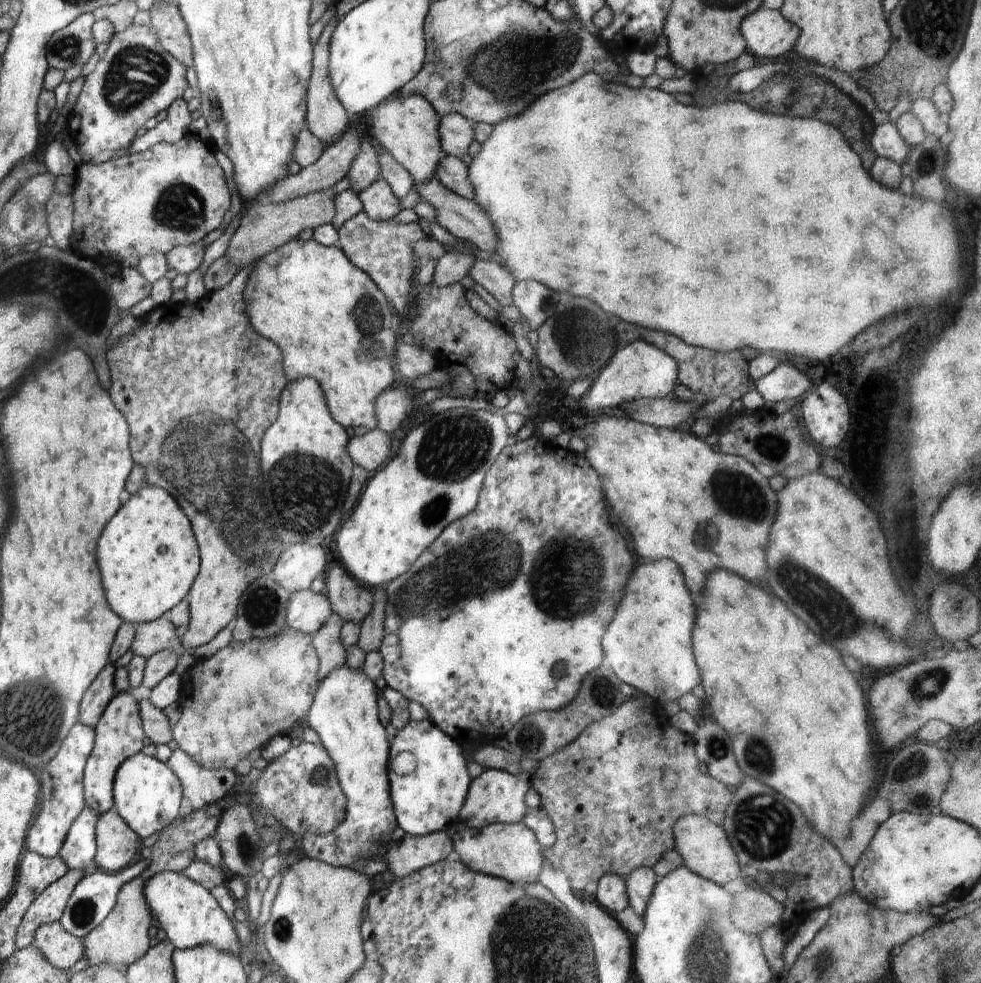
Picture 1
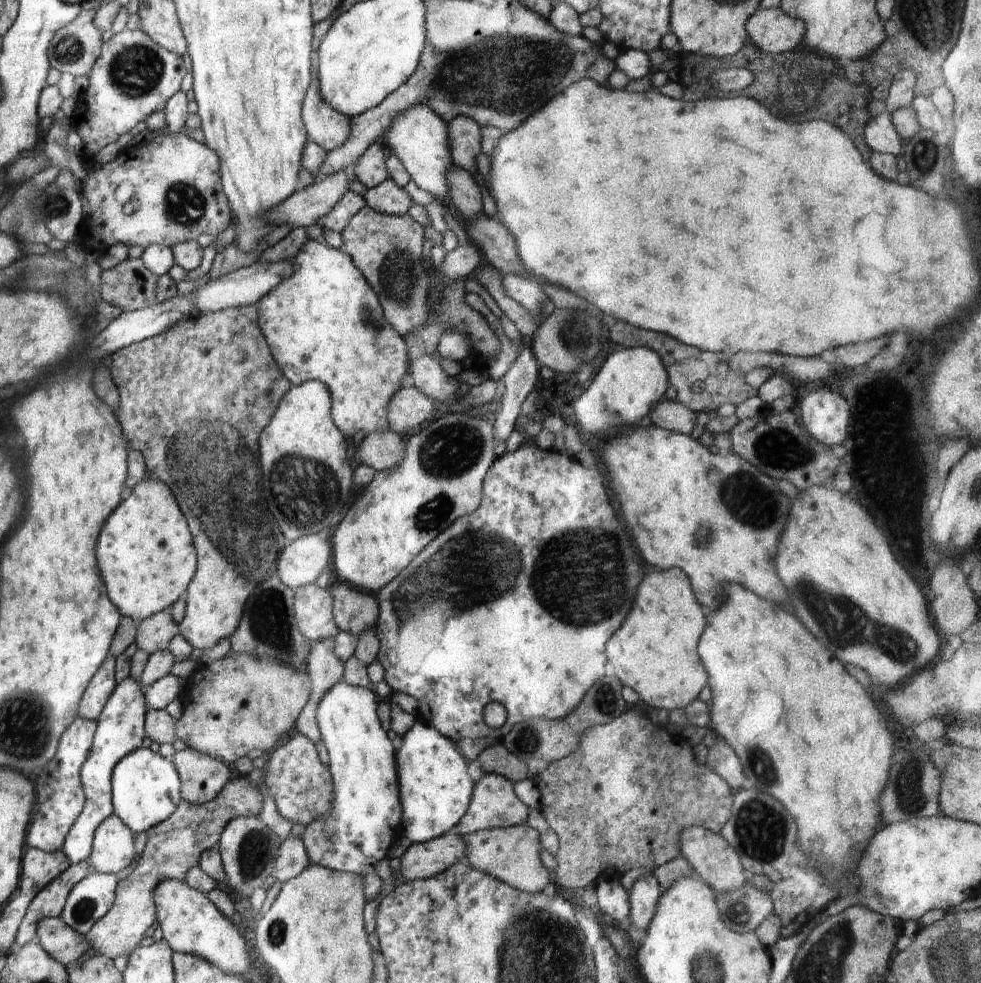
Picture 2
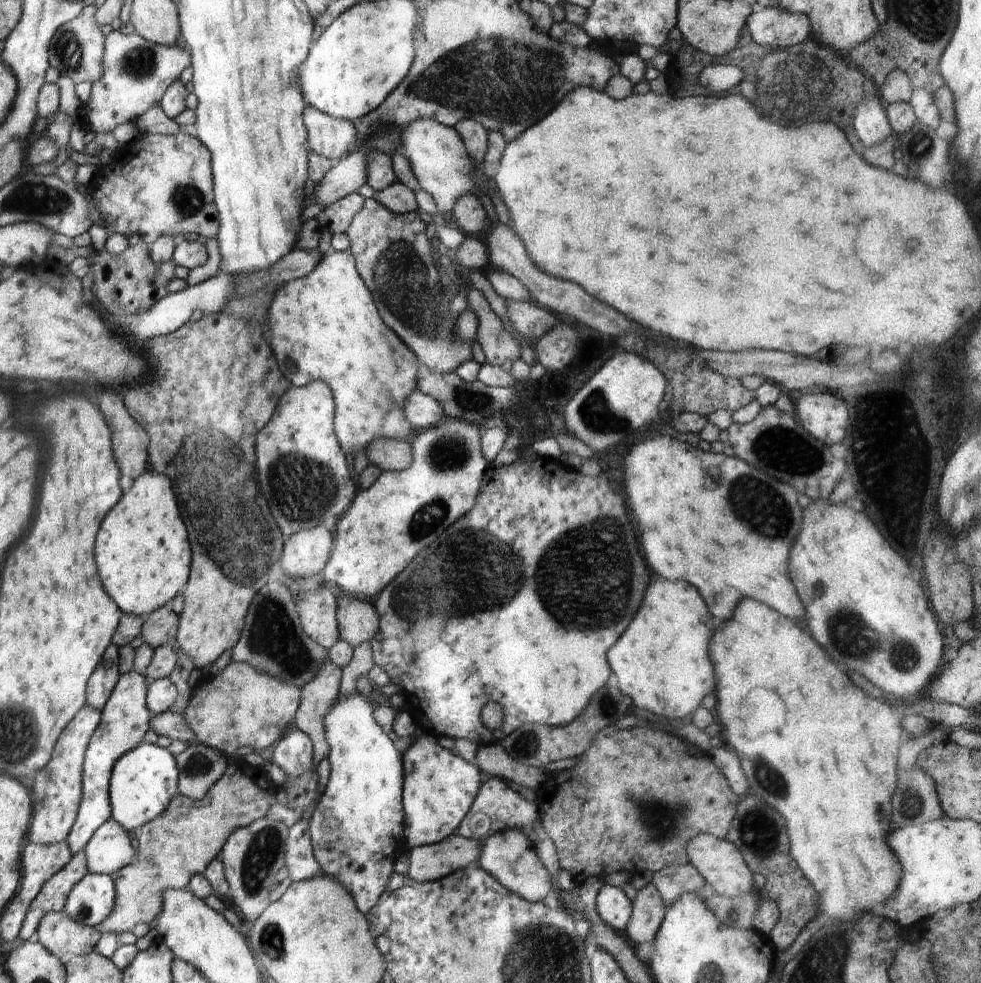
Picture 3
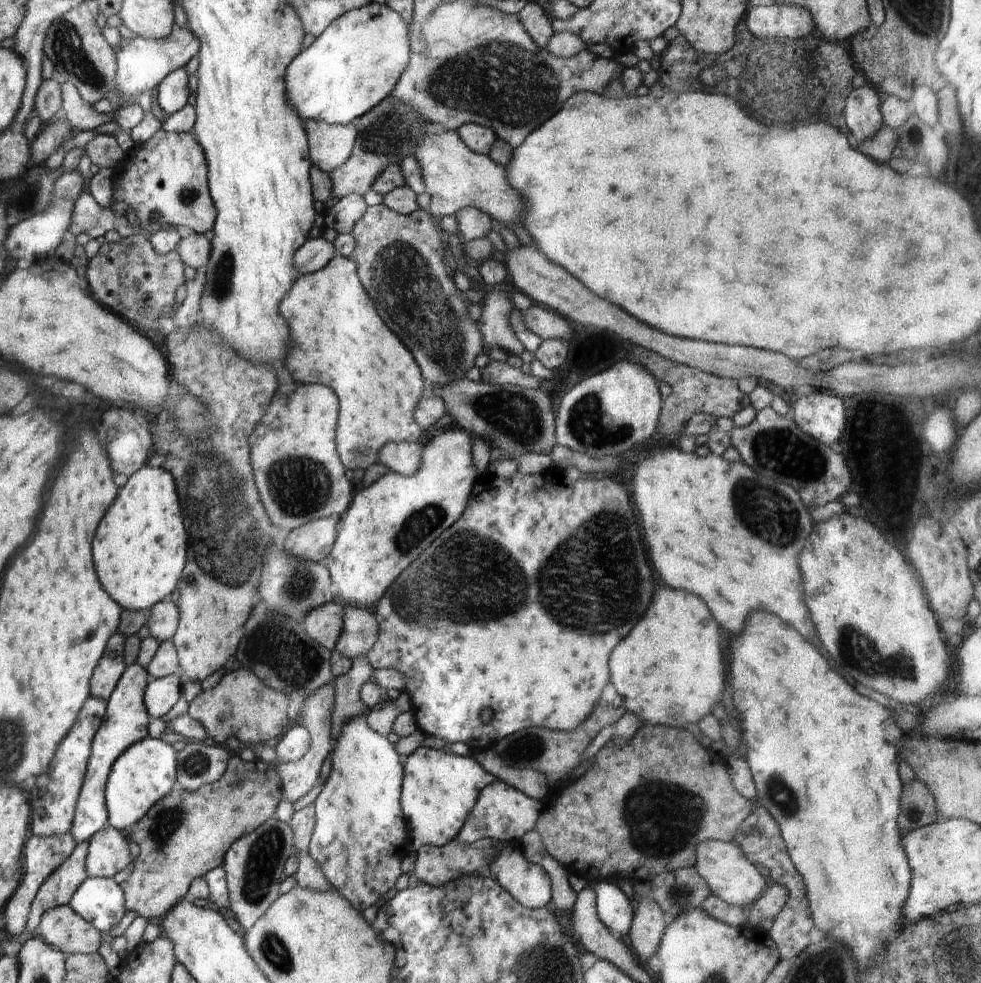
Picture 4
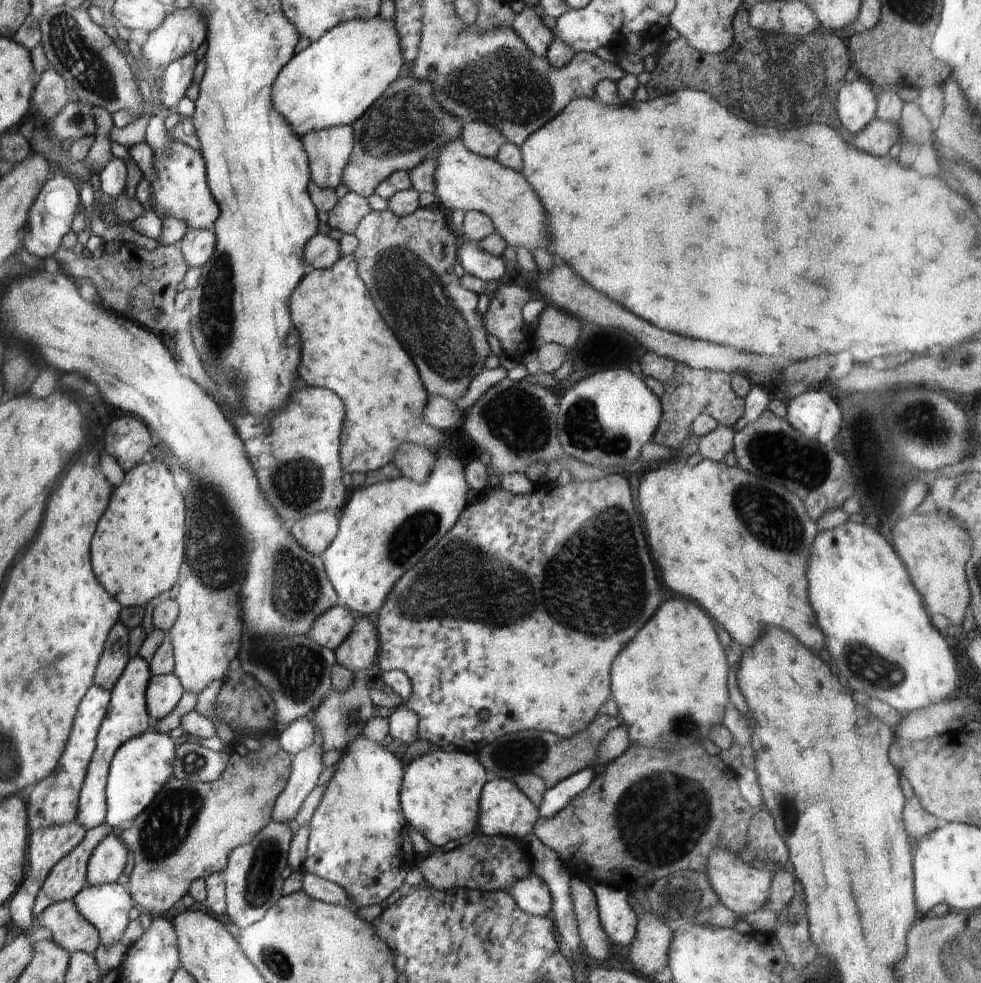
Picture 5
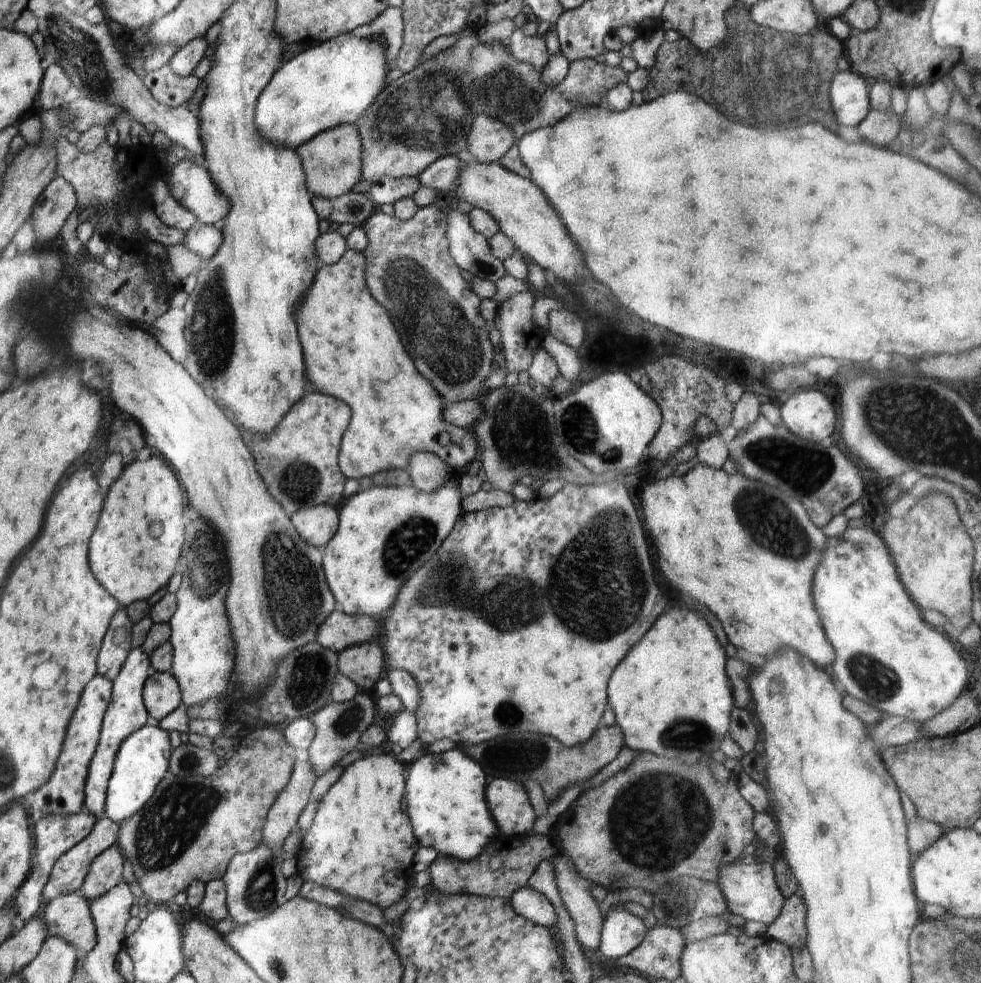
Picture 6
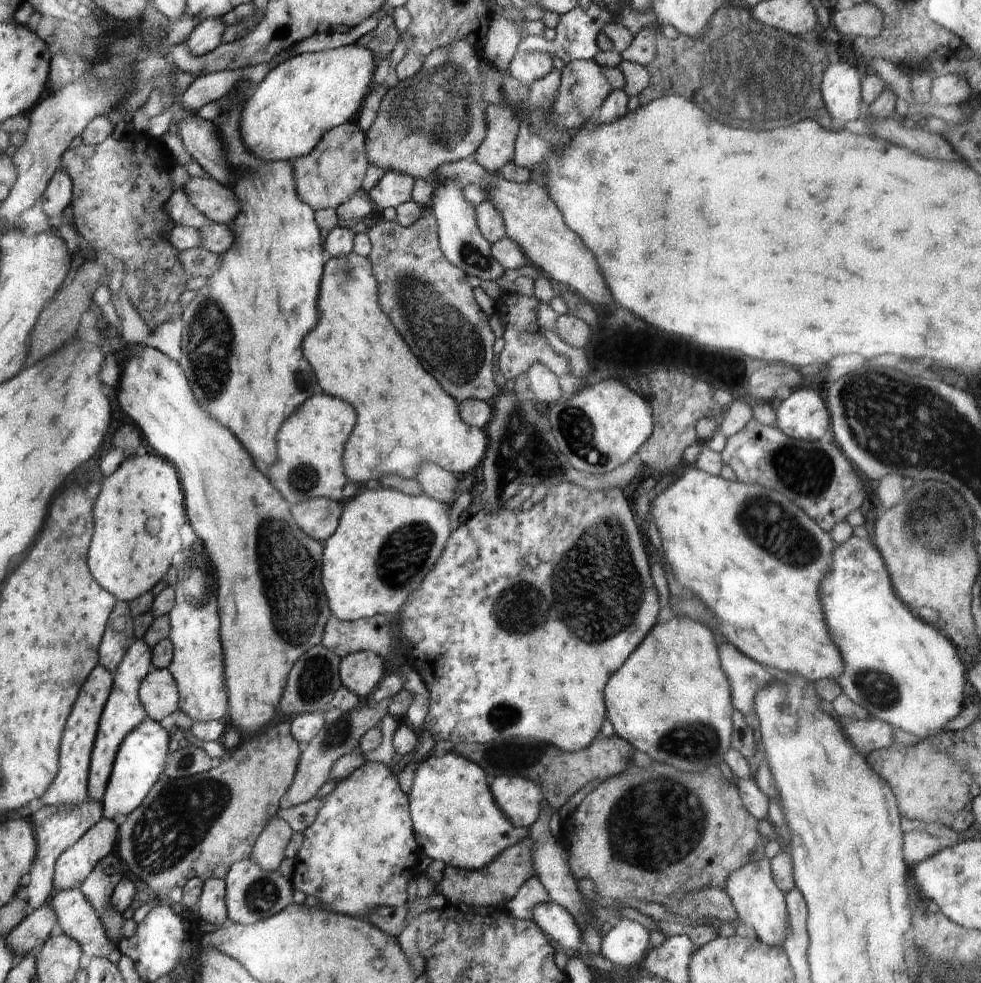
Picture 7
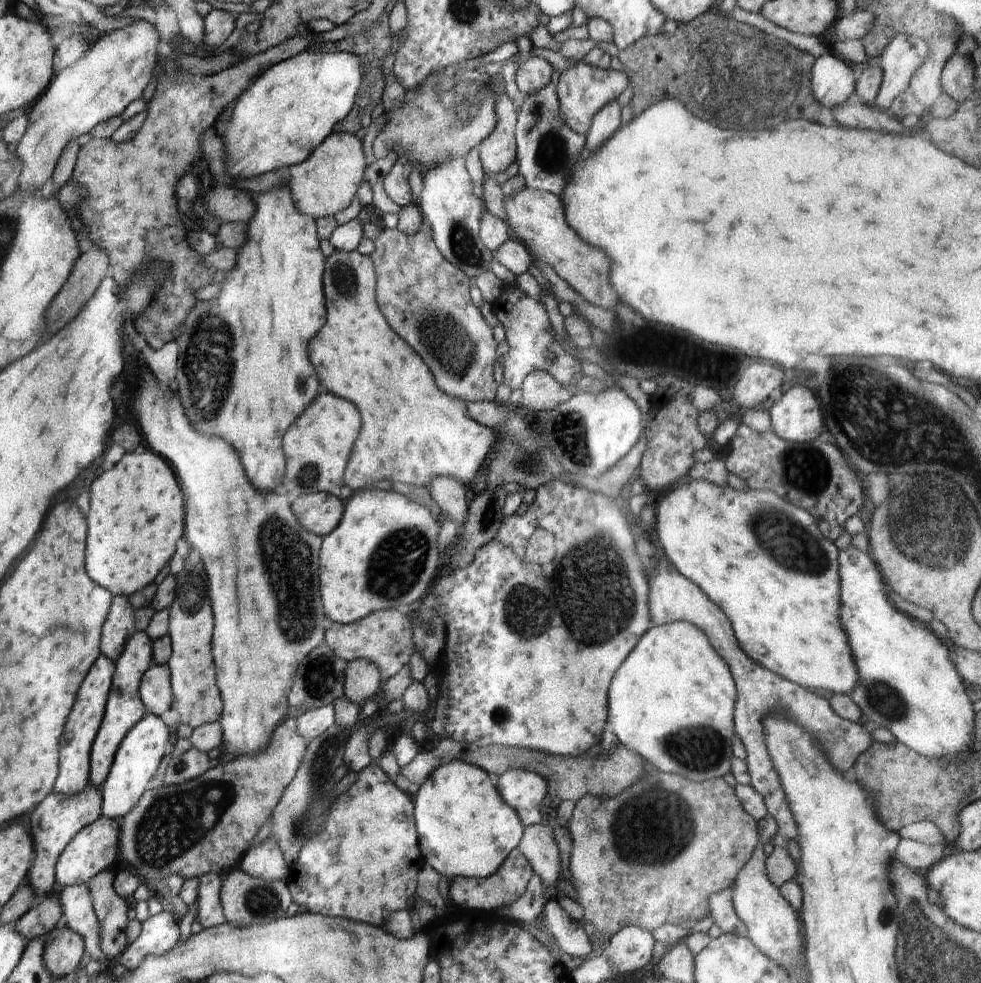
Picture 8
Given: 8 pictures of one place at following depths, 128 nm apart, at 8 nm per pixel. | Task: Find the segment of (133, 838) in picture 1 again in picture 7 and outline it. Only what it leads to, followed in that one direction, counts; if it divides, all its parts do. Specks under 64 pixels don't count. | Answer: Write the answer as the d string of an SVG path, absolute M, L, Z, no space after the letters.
M109 854L104 860L102 860L93 872L89 874L84 884L81 885L82 894L92 903L94 910L97 914L102 916L102 922L106 922L106 934L112 942L118 942L122 936L119 934L121 931L121 924L124 918L122 915L118 915L115 911L111 910L110 901L113 890L116 885L122 880L124 870L124 864L119 857L115 854Z

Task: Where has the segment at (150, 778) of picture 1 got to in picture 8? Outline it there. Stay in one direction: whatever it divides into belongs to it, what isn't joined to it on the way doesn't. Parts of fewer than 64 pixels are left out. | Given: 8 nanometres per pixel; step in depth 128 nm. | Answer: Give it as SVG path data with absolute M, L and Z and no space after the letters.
M152 713L146 714L146 718L141 719L142 722L137 722L138 726L133 726L134 730L129 730L130 738L126 738L126 742L121 742L122 750L117 750L118 762L113 762L114 770L109 770L110 778L106 777L104 785L101 786L101 794L104 797L101 814L106 818L126 817L136 808L136 802L146 793L150 778L154 776L164 758L164 748L170 738L169 728L159 716Z

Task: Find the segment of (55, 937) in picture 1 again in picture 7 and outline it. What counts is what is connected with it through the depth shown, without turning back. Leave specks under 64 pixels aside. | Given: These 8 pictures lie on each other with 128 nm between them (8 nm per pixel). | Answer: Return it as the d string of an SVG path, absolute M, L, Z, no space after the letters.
M62 889L54 895L53 901L49 902L51 908L57 916L57 922L63 933L78 941L82 945L82 950L88 958L106 957L110 962L117 964L122 958L120 948L116 942L112 942L106 934L102 920L94 910L92 903L82 894L81 889Z

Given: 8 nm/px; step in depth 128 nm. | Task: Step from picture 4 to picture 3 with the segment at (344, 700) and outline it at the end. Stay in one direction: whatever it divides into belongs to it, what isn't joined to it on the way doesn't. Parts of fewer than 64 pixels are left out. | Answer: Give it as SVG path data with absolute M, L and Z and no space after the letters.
M371 641L363 642L353 649L352 660L341 669L340 699L356 693L358 677L366 675L375 665L372 651Z

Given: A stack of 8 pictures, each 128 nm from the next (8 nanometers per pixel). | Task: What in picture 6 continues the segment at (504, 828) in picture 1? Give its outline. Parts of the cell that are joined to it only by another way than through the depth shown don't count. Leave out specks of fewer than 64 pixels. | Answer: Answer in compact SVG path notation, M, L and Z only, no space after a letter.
M522 887L511 896L513 909L524 918L539 925L544 925L548 930L554 932L557 928L557 912L553 904L536 889Z

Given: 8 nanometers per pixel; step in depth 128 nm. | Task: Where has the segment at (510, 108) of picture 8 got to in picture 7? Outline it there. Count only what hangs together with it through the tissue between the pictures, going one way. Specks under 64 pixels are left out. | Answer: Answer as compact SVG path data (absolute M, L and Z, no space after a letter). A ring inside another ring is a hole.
M497 12L488 36L483 40L478 58L493 64L502 74L506 74L513 56L518 51L520 39L516 23L509 20L506 14ZM499 103L485 105L487 131L476 149L475 161L488 172L496 174L514 158L519 120L513 110Z

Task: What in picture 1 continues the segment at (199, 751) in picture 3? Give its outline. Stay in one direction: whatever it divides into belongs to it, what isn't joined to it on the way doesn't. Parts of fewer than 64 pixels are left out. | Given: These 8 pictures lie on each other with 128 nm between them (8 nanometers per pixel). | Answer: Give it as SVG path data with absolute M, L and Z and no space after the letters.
M182 749L172 750L165 762L181 782L183 802L192 810L221 801L232 792L236 772L230 769L205 769Z

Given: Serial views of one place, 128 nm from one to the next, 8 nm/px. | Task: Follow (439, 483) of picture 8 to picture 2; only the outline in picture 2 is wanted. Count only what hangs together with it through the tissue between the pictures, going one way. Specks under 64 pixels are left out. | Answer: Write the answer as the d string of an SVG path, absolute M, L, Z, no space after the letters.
M392 430L368 433L362 443L354 447L353 464L365 464L376 472L391 469L403 461L405 446L401 435Z

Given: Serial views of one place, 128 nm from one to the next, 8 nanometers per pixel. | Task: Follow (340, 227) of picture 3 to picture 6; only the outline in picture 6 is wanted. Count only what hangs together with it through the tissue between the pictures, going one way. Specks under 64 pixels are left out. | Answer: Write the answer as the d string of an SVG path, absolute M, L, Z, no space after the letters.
M345 192L333 200L333 209L328 218L334 224L352 224L362 227L369 220L377 207L368 197L367 193Z

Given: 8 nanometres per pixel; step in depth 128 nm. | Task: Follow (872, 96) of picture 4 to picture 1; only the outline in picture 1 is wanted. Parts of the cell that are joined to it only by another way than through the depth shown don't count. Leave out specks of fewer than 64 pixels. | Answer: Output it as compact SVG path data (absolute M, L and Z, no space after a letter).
M888 121L874 125L871 145L878 157L886 157L899 164L906 162L910 146L900 136L897 126Z

